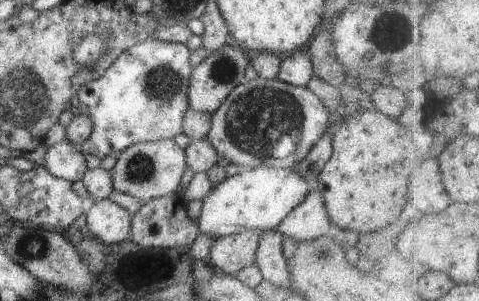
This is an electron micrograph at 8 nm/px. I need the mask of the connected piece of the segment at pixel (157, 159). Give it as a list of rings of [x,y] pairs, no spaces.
[[[172,138],[139,142],[126,147],[118,154],[118,160],[112,169],[112,184],[115,190],[132,195],[145,203],[150,199],[175,193],[187,167],[184,149]]]

